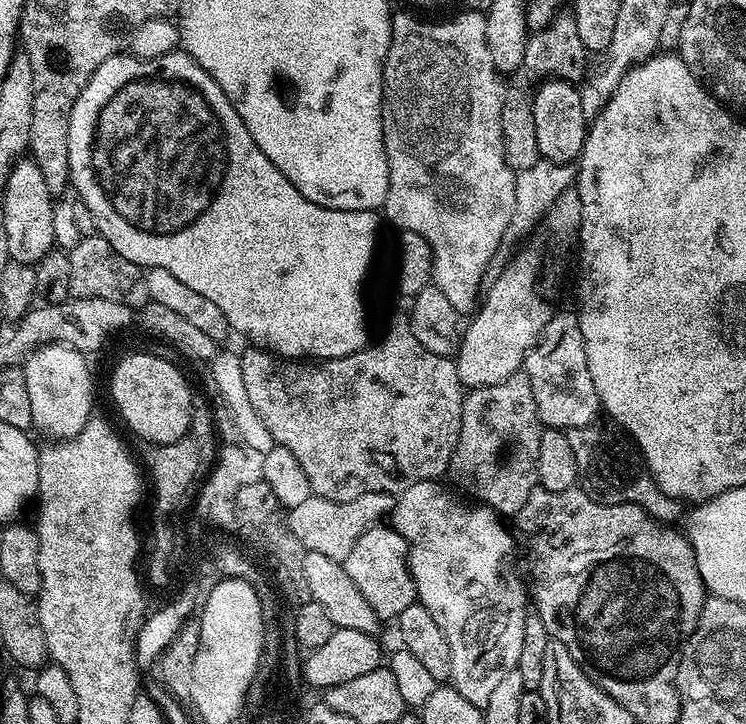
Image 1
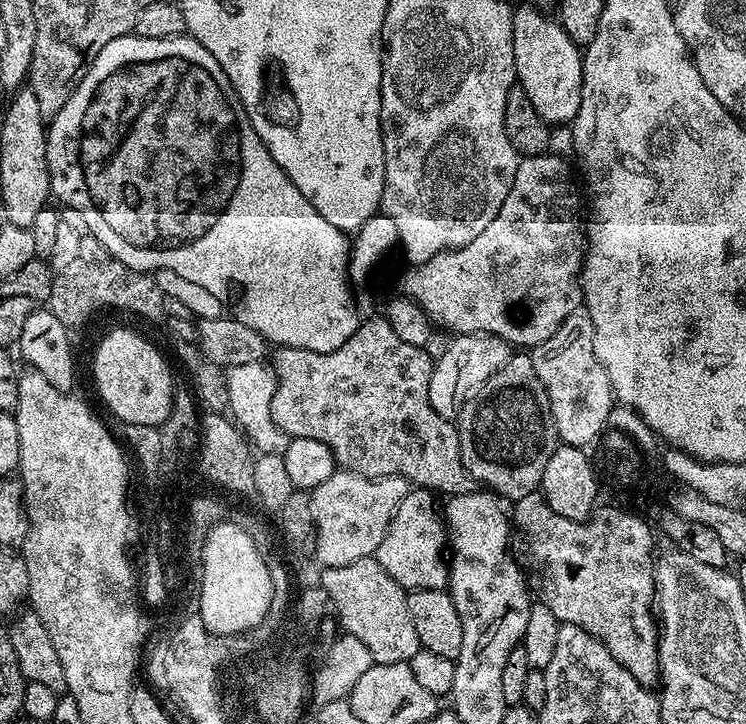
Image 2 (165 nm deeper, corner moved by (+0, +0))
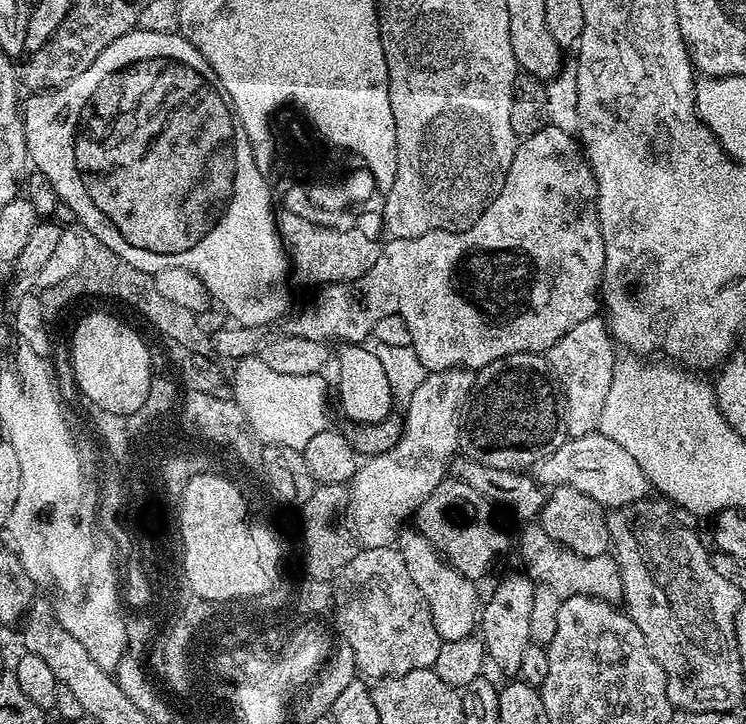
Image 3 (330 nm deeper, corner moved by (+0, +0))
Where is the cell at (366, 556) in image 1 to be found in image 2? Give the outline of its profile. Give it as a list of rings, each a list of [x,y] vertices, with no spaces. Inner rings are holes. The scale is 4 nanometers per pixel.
[[[413,487],[406,494],[406,498],[402,498],[402,502],[398,502],[398,510],[394,514],[382,542],[378,542],[376,561],[382,566],[382,570],[386,570],[386,574],[390,574],[390,578],[394,578],[394,582],[398,582],[398,586],[402,586],[406,590],[418,588],[422,590],[447,589],[446,525],[441,509],[438,507],[438,500],[437,504],[436,500],[437,497],[428,489]]]

